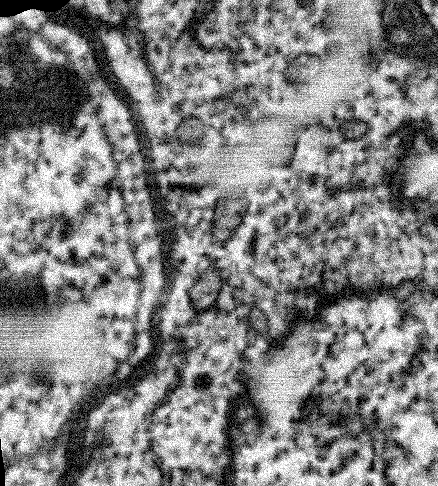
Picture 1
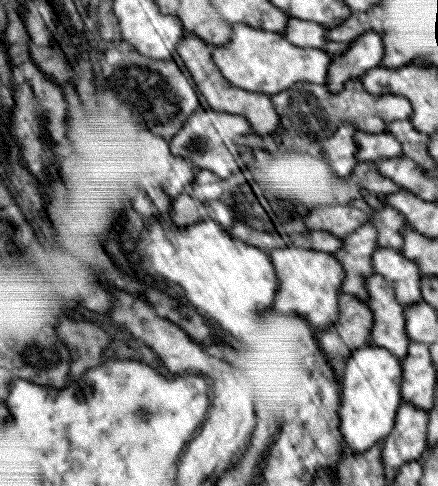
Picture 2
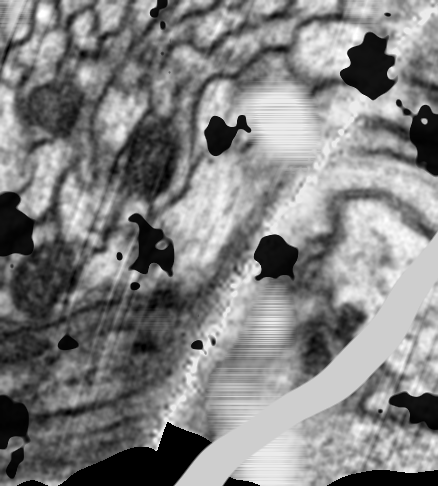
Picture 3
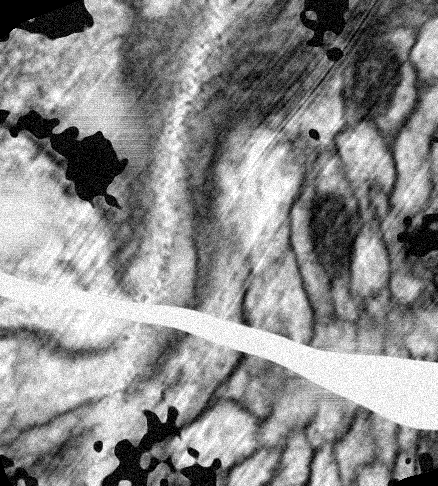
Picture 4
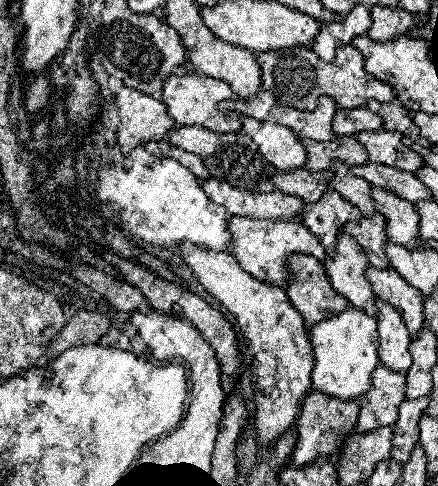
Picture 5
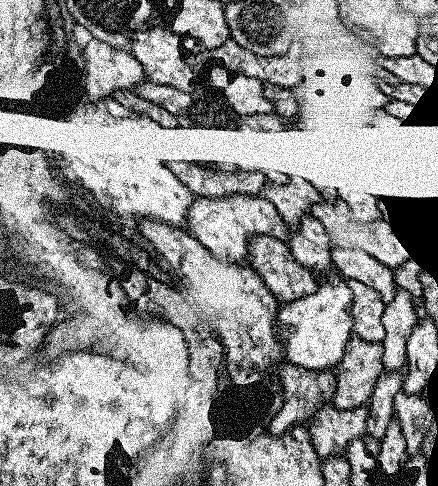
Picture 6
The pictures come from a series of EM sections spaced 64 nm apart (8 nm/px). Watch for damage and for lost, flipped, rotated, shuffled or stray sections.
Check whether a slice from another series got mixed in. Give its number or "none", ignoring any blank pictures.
1

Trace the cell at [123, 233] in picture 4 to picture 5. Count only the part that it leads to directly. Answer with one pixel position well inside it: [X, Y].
[115, 338]

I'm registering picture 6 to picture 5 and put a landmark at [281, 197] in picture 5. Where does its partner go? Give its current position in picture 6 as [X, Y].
[254, 180]

